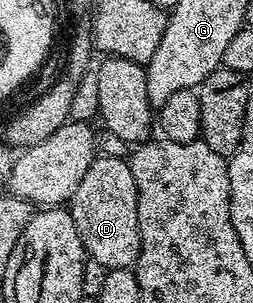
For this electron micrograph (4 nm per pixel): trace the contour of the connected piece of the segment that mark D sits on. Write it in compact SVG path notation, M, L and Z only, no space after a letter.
M94 157L91 168L87 168L83 180L79 180L79 188L75 188L67 209L75 220L86 255L92 261L103 264L106 271L136 267L141 251L137 189L126 159Z

